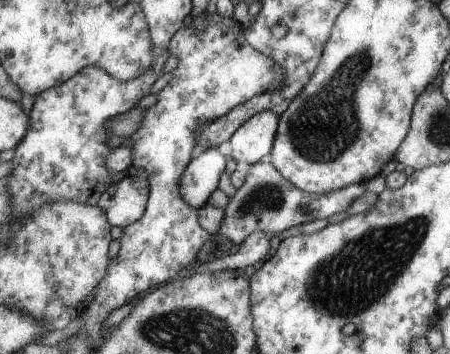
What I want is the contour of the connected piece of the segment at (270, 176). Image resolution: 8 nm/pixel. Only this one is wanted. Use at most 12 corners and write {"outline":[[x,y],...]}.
{"outline":[[262,159],[223,209],[219,232],[236,245],[258,230],[349,211],[374,181],[319,196],[298,189]]}

